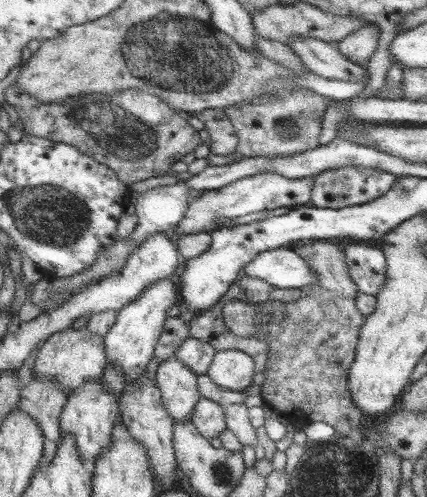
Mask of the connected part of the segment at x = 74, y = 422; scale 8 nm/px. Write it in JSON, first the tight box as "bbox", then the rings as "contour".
{"bbox":[62,379,119,465],"contour":[[[87,379],[86,385],[74,392],[62,416],[64,436],[75,434],[79,450],[82,452],[83,462],[92,465],[96,460],[111,448],[115,430],[115,420],[119,418],[119,400],[103,387],[101,380]]]}

